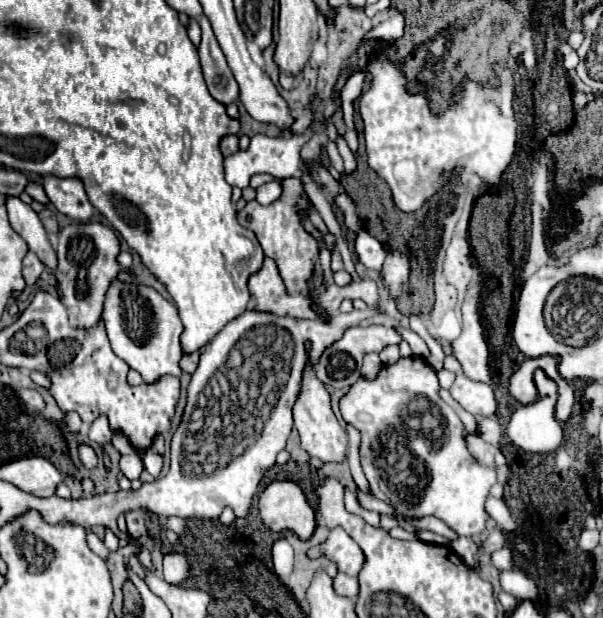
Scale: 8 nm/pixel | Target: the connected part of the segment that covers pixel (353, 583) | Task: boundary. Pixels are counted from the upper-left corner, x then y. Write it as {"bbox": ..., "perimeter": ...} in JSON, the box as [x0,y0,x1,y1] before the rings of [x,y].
{"bbox":[333,572,359,598],"perimeter":[[[339,572],[333,580],[333,586],[335,586],[337,594],[347,596],[347,598],[357,598],[357,592],[359,592],[357,578],[351,578],[351,576],[345,576],[343,572]]]}

